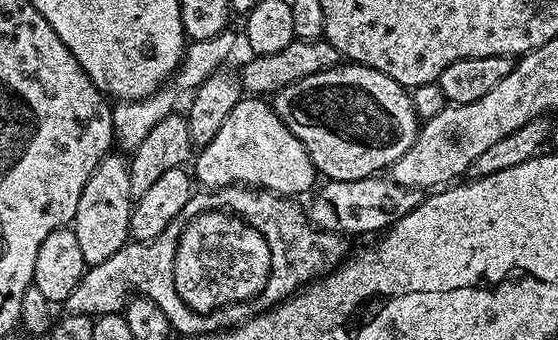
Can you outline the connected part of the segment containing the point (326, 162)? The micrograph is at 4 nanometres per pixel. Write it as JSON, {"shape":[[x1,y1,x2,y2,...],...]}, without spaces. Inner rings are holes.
{"shape":[[350,61,330,67,328,71,313,73,313,77,305,77,300,83,285,85,285,89,275,92,273,106,293,137,305,145,316,172,327,181,357,181,386,172,406,153,409,145,413,145,421,126,408,88,393,81,393,77,385,77,385,73,377,69]]}

